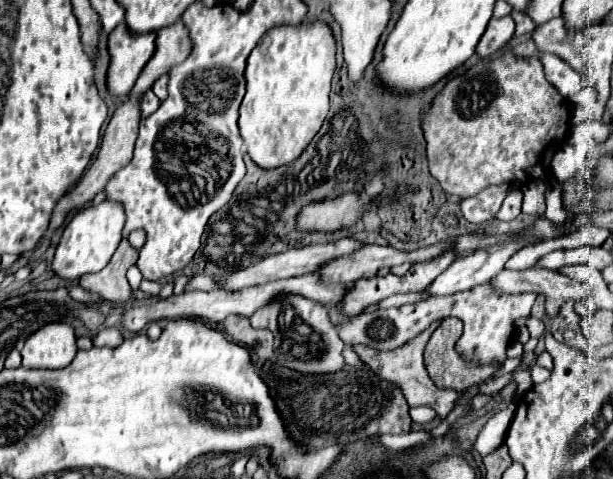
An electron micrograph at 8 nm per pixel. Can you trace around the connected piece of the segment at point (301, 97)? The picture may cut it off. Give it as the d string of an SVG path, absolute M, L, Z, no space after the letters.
M321 20L303 22L299 26L273 26L251 50L245 66L247 94L239 108L239 130L251 160L255 160L259 166L275 168L293 162L319 132L329 110L329 88L337 68L335 52L337 46L333 30L327 22Z

